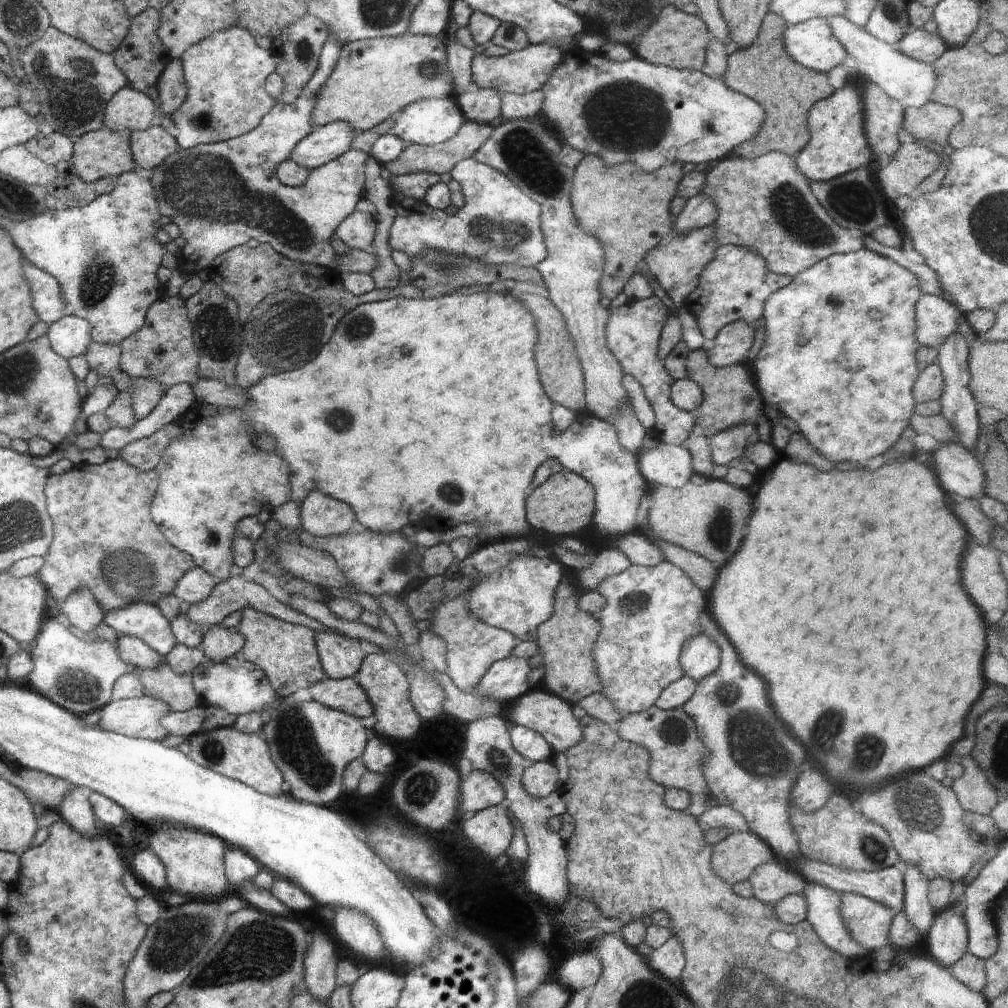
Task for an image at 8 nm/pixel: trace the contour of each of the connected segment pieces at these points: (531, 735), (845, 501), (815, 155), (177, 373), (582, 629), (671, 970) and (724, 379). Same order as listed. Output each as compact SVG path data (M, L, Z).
M514 725L510 726L509 735L513 749L530 762L551 760L551 746L534 729L522 725Z
M784 457L768 481L761 486L754 500L756 512L751 516L740 550L730 562L718 567L719 576L707 596L708 600L712 596L712 612L716 622L738 650L742 662L768 682L770 700L776 706L778 716L802 740L808 756L822 764L822 772L828 774L831 781L834 780L833 784L838 781L848 784L852 790L872 789L872 786L878 786L884 780L896 776L900 768L924 768L932 760L942 758L950 744L962 736L964 718L982 692L982 656L986 650L986 626L990 624L984 624L960 582L960 556L964 548L968 548L966 544L970 538L963 522L956 522L956 516L950 510L948 502L955 498L950 498L948 494L946 500L944 492L938 483L934 466L930 470L922 457L920 462L908 458L904 462L884 464L876 470L864 472L862 468L822 472L810 464Z
M848 80L842 88L834 91L830 98L816 102L808 114L810 126L810 142L798 154L796 164L804 176L814 182L832 180L840 174L846 174L854 168L866 166L870 162L870 148L864 130L864 114L862 92L856 81Z
M179 295L163 296L150 305L144 324L120 342L120 370L130 378L156 379L164 388L186 383L192 386L198 376L199 356L194 346L193 330L187 315L185 301Z
M565 572L555 594L555 609L552 616L537 628L537 645L544 657L546 689L572 706L592 693L601 692L601 678L593 661L593 646L601 624L593 614L579 607L580 586L574 574Z
M673 934L647 958L650 968L668 981L680 978L684 970L684 952L680 944Z
M707 345L689 351L687 356L688 378L700 386L704 400L694 413L695 424L700 424L706 437L712 438L716 433L730 429L731 426L752 424L757 419L762 420L764 413L762 410L766 404L744 363L739 363L736 368L731 369L714 366L710 362L706 347Z

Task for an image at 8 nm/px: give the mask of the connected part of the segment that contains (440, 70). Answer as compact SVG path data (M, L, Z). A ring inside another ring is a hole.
M407 32L399 37L360 39L341 46L338 62L325 82L315 104L313 125L342 121L349 122L354 132L367 131L398 113L410 103L422 99L441 99L455 96L455 78L447 63L445 37L433 37Z

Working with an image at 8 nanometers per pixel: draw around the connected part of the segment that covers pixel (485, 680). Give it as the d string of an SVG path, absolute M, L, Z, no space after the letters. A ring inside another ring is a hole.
M508 655L490 665L475 692L501 701L514 701L532 688L531 670L527 658Z

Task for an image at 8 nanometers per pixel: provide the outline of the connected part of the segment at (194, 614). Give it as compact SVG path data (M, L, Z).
M231 576L225 581L217 582L211 593L201 601L192 603L187 611L187 615L199 625L204 628L209 628L214 625L219 625L228 614L236 612L236 610L242 610L246 607L252 607L257 611L269 614L274 618L283 620L284 622L292 623L293 625L304 625L311 628L314 632L328 631L330 633L336 633L337 635L345 635L345 633L338 633L337 631L330 631L323 624L320 624L317 620L294 610L288 603L282 603L276 599L272 594L268 593L262 585L254 583L254 581L248 581L242 576Z

